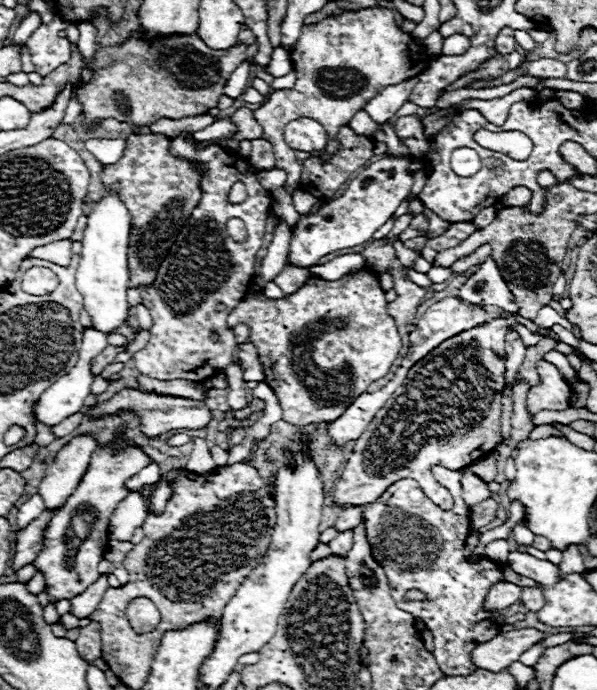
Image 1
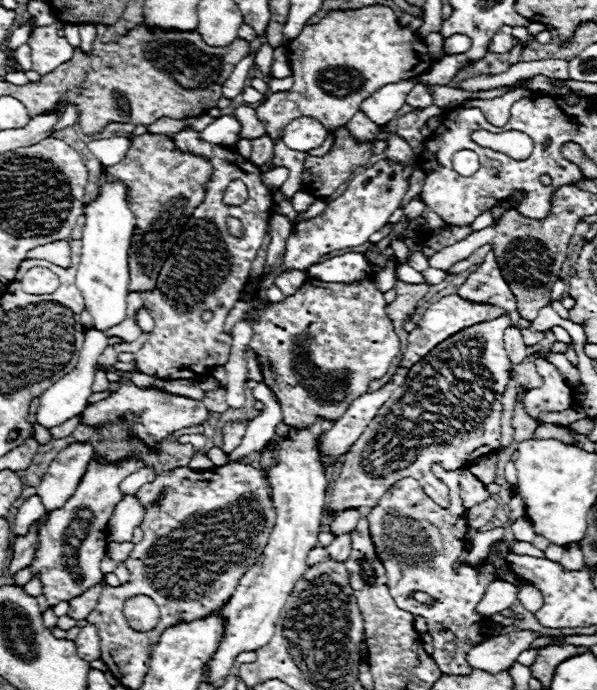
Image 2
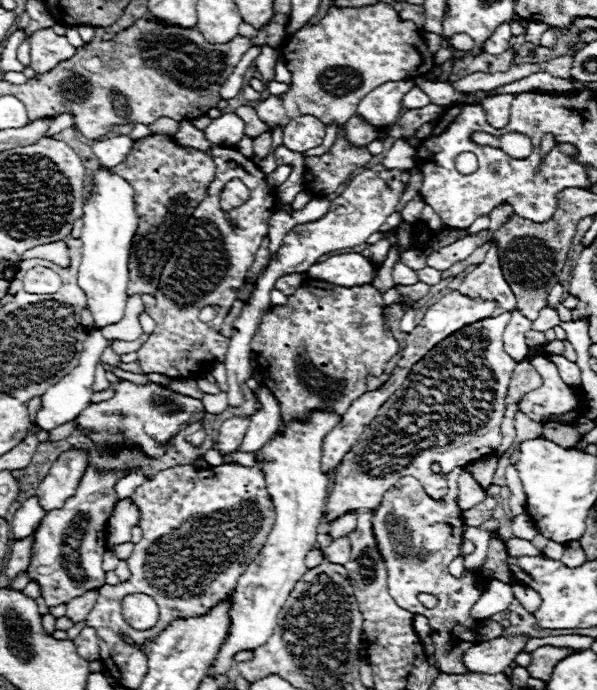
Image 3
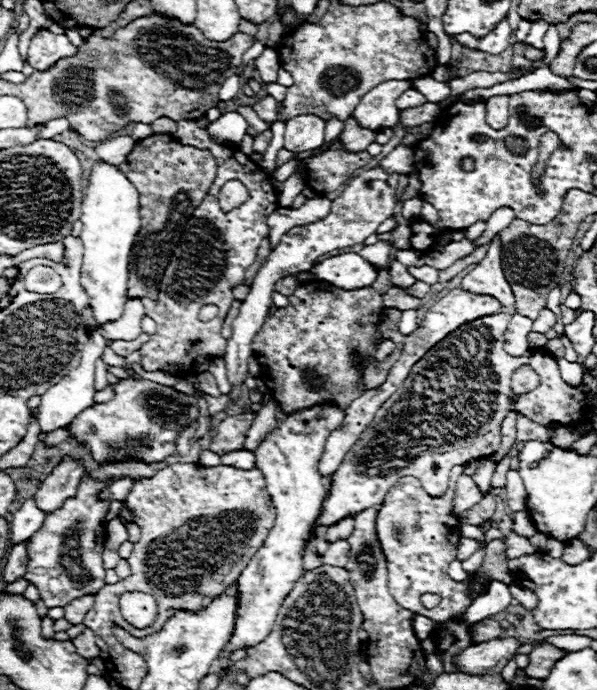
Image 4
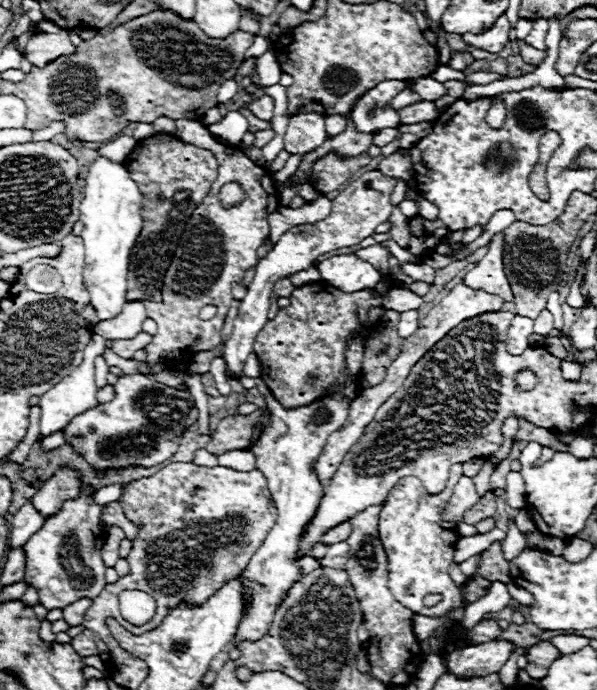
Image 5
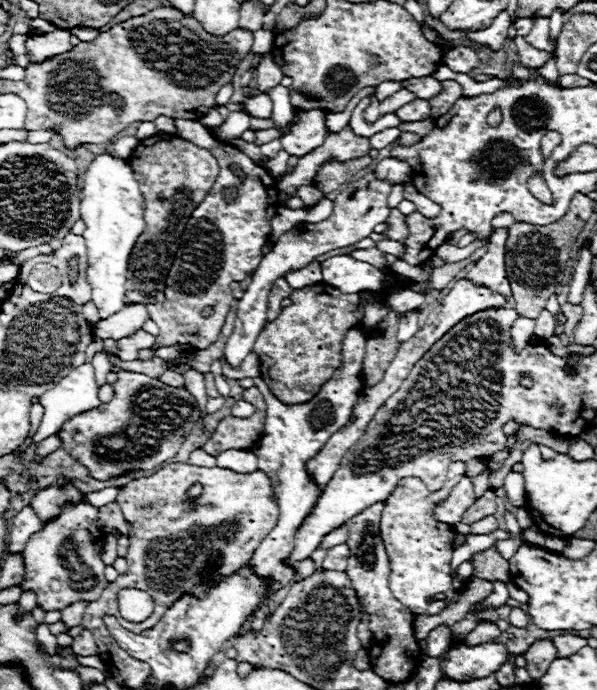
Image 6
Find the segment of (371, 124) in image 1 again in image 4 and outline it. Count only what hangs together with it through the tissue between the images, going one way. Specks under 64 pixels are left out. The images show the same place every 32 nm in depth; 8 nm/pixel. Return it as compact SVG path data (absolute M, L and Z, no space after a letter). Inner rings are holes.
M348 118L346 120L346 128L344 132L340 134L340 140L344 142L344 146L350 150L350 152L358 152L358 150L366 150L368 144L372 144L376 140L376 130L366 130L366 128L360 128L358 120L354 118Z

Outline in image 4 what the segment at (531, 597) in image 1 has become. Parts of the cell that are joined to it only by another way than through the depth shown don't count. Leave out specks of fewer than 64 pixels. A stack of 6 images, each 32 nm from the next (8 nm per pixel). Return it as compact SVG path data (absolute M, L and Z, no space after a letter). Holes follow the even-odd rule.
M510 584L510 592L512 592L512 596L514 596L524 608L534 610L534 608L538 606L538 596L536 596L532 590L522 588L522 586L516 586L516 584Z

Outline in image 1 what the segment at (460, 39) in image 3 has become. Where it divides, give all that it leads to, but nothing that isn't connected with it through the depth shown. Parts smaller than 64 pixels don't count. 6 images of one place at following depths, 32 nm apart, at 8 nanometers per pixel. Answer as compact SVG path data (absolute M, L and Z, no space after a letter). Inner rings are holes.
M450 36L442 42L440 56L458 56L468 50L468 38L466 36Z

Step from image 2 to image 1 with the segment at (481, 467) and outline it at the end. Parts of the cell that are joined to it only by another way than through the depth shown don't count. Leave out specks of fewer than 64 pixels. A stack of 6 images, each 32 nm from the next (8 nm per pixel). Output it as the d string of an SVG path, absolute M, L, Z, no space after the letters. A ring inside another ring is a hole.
M484 456L484 458L480 458L478 462L474 462L474 464L470 466L470 470L472 470L474 474L478 474L484 482L492 482L494 476L496 476L496 460L494 460L492 456Z

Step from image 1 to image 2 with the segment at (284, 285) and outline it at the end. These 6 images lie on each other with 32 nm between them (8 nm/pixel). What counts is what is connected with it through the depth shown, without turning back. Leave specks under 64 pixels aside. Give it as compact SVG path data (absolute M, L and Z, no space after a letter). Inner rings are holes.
M288 270L288 272L282 272L276 276L274 284L286 294L294 294L304 282L308 280L308 270Z

